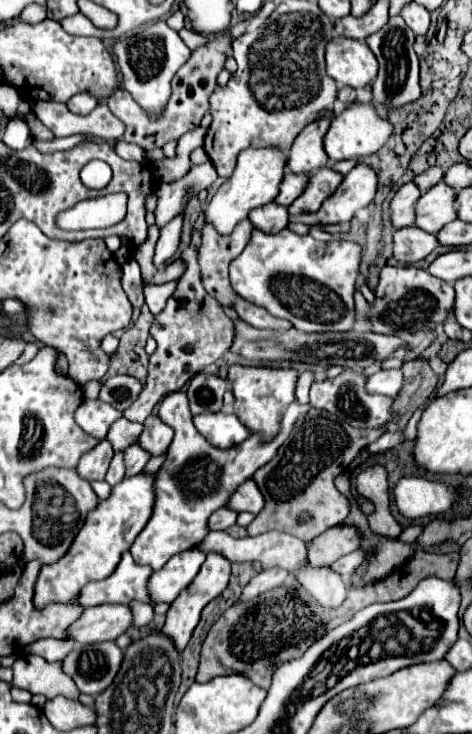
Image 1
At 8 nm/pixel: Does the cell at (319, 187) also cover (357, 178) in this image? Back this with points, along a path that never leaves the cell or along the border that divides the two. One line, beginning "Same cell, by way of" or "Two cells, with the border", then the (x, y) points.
Two cells, with the border (290, 217), (318, 211), (322, 203), (336, 192), (343, 176)

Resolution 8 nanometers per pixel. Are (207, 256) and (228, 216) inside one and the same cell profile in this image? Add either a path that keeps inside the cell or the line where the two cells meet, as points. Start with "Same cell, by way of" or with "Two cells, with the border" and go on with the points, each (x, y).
Two cells, with the border (206, 226), (212, 226), (220, 235), (230, 235), (238, 226), (238, 223), (247, 218)

